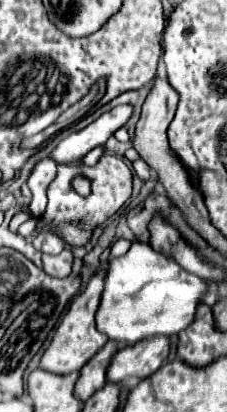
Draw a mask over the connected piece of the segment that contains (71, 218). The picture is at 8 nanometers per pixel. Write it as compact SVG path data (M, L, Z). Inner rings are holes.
M117 155L102 156L93 169L87 169L81 163L71 165L58 165L57 174L47 189L47 211L43 215L43 221L47 225L53 225L51 231L55 231L59 237L67 239L71 245L83 245L93 227L101 225L105 219L109 219L113 213L121 209L121 205L131 197L131 169L119 159ZM81 175L91 181L91 195L85 199L77 191L71 189L71 181L75 176Z

